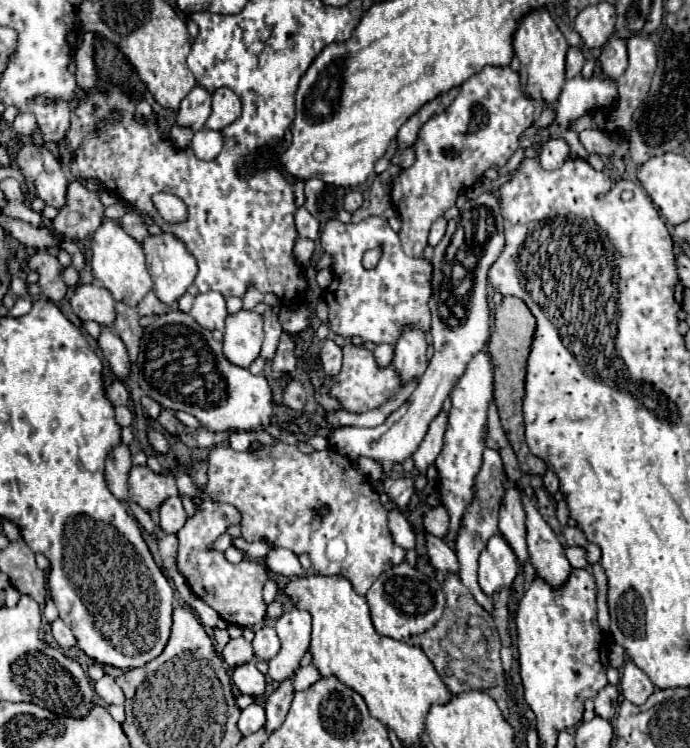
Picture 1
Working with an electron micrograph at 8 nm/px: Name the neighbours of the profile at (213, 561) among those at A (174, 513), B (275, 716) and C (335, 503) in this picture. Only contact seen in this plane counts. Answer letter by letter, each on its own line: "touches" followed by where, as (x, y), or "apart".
A: touches (183, 525)
B: apart
C: touches (219, 500)

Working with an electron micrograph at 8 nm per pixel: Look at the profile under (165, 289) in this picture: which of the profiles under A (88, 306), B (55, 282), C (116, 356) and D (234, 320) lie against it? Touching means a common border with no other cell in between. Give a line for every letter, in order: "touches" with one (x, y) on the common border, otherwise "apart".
A: apart
B: apart
C: apart
D: apart

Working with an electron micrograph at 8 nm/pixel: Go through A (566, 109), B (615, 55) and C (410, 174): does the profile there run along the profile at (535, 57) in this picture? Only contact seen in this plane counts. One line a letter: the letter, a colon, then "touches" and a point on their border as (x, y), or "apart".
A: touches (559, 92)
B: apart
C: touches (525, 94)

